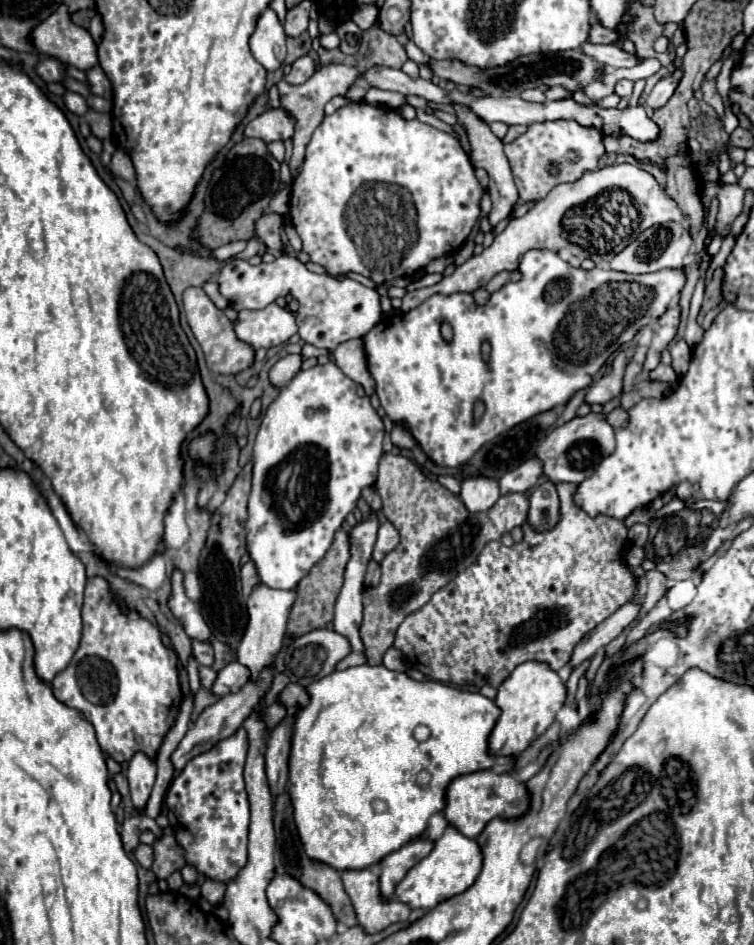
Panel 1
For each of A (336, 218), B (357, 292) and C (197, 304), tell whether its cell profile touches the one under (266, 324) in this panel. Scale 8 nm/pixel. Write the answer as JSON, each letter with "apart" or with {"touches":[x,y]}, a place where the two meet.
{"A":"apart","B":{"touches":[257,308]},"C":{"touches":[240,338]}}

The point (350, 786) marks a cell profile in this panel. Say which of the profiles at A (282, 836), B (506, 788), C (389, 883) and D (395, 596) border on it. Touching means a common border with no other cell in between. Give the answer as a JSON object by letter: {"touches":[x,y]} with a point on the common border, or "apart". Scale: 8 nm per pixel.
{"A":{"touches":[301,839]},"B":{"touches":[458,776]},"C":{"touches":[396,850]},"D":{"touches":[373,665]}}

